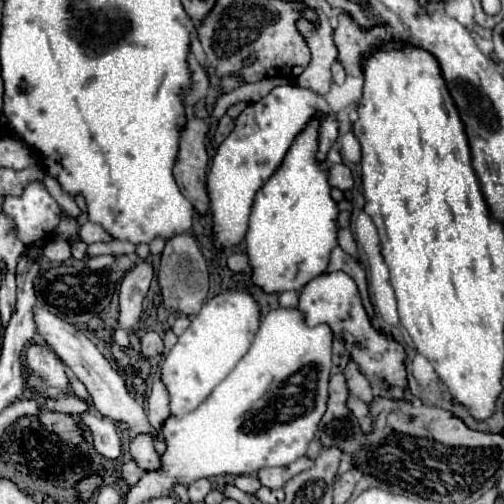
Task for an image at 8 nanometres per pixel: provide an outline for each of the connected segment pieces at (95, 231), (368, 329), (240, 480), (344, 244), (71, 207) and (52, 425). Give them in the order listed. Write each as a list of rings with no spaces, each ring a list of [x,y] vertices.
[[[90,220],[80,228],[80,238],[86,244],[94,244],[94,242],[112,242],[112,236],[108,236],[108,232],[104,232],[104,228],[100,228],[100,224],[92,224]]]
[[[332,272],[332,274],[322,274],[314,280],[310,280],[300,294],[300,304],[298,308],[306,314],[308,318],[308,326],[316,326],[320,322],[330,324],[330,328],[334,330],[336,336],[342,336],[346,342],[346,348],[352,354],[352,360],[360,366],[360,370],[368,376],[370,384],[380,384],[382,392],[380,396],[388,396],[388,386],[400,386],[400,388],[408,388],[406,386],[406,372],[404,372],[404,348],[394,342],[390,336],[378,334],[372,324],[368,314],[364,312],[356,282],[344,274],[344,272]]]
[[[238,476],[238,478],[234,480],[234,486],[240,488],[242,492],[254,496],[256,490],[260,488],[260,482],[258,482],[258,478],[252,478],[252,476]]]
[[[342,228],[340,232],[338,232],[338,244],[340,244],[340,248],[344,250],[344,252],[348,252],[350,256],[358,256],[358,250],[356,250],[356,240],[354,240],[354,236],[352,236],[352,232],[346,228]]]
[[[44,176],[44,186],[48,188],[48,192],[50,192],[50,196],[60,204],[60,208],[68,214],[68,216],[72,216],[72,218],[78,218],[82,212],[80,212],[80,208],[78,208],[78,204],[76,204],[76,200],[68,194],[68,192],[64,192],[62,188],[60,188],[60,184],[58,184],[58,180],[56,178],[52,178],[52,176]]]
[[[44,410],[44,412],[38,414],[38,420],[42,422],[42,426],[46,430],[60,434],[66,440],[66,444],[70,446],[70,450],[76,452],[76,444],[82,442],[82,430],[74,424],[74,420],[68,414],[58,414],[58,412]]]

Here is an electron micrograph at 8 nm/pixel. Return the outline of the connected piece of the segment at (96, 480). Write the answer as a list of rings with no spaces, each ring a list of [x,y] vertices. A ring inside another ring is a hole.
[[[88,474],[80,484],[78,484],[78,492],[80,492],[80,498],[82,500],[88,500],[92,494],[94,494],[94,490],[98,488],[102,484],[102,478],[98,476],[98,474]]]

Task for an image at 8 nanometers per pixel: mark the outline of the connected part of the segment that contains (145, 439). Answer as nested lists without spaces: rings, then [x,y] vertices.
[[[138,436],[134,442],[130,442],[130,454],[144,471],[161,468],[160,458],[153,447],[152,436]]]

